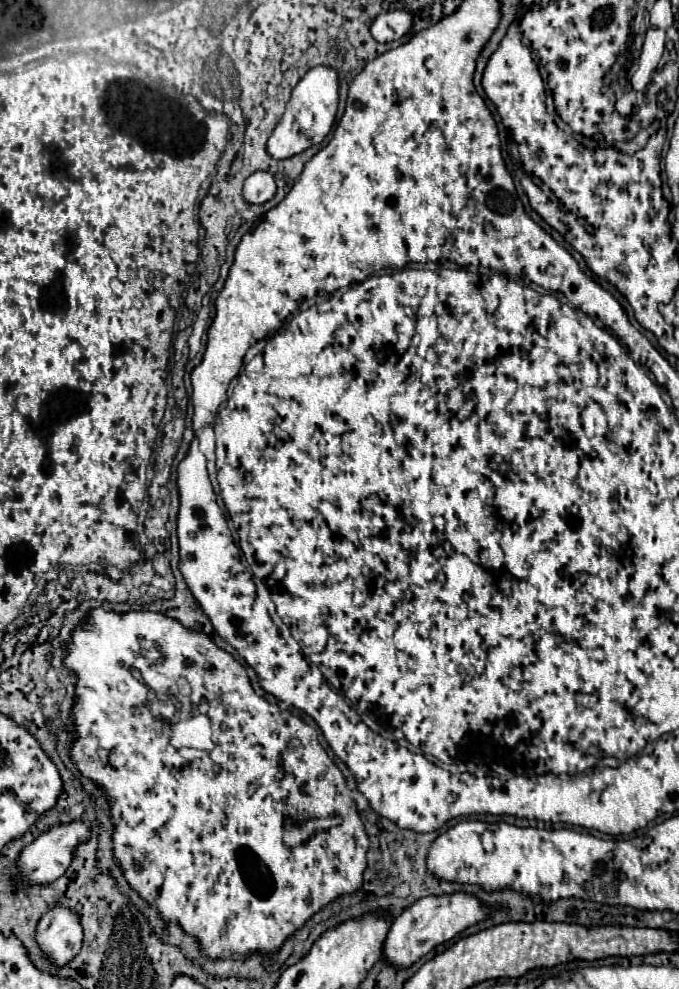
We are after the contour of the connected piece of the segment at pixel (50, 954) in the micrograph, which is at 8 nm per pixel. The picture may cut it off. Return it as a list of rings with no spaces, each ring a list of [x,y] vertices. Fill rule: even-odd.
[[[67,907],[49,909],[37,923],[35,941],[51,965],[67,965],[81,949],[83,929],[77,915]]]

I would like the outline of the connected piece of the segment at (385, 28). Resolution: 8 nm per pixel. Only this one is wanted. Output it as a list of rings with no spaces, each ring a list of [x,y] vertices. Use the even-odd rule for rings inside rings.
[[[397,9],[397,11],[387,11],[375,19],[371,25],[371,35],[379,37],[381,43],[397,41],[401,39],[413,25],[407,25],[407,11]]]

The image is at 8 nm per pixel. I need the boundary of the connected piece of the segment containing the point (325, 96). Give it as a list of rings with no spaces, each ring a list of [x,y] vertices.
[[[313,67],[307,71],[307,75],[297,83],[297,87],[291,93],[291,99],[287,103],[285,115],[277,123],[273,135],[267,141],[267,153],[273,159],[289,159],[305,149],[319,145],[329,129],[335,123],[335,113],[337,113],[337,97],[339,97],[339,83],[337,83],[337,73],[331,67]]]

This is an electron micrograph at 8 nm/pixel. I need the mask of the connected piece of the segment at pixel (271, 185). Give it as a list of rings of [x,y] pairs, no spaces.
[[[267,171],[253,173],[243,187],[243,199],[253,205],[261,205],[275,197],[275,179]]]

